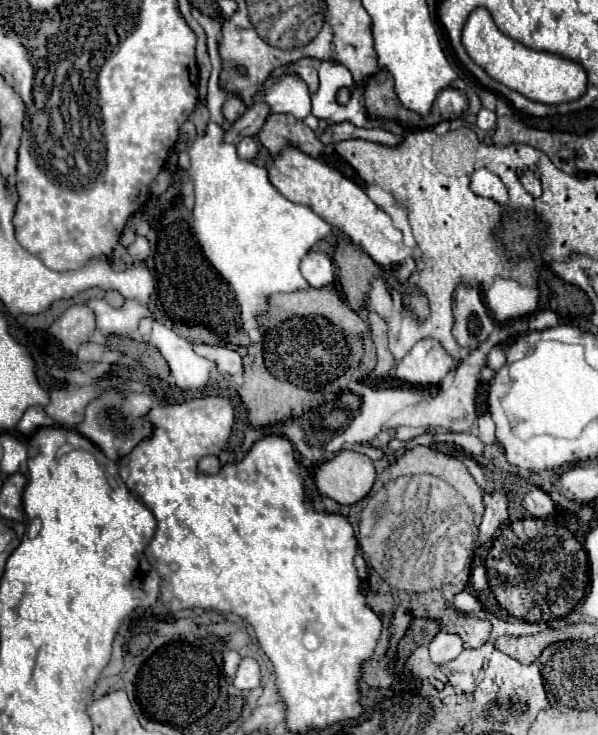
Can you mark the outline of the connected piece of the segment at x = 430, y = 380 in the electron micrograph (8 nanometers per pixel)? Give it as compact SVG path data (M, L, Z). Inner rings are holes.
M431 339L419 341L395 369L395 379L413 387L439 385L443 377L453 369L453 359L447 351Z

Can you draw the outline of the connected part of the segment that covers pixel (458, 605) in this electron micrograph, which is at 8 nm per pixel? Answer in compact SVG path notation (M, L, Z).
M461 591L461 593L457 593L453 597L453 607L457 611L461 611L461 613L475 613L475 611L481 611L483 609L481 607L481 601L475 595L467 593L467 591Z

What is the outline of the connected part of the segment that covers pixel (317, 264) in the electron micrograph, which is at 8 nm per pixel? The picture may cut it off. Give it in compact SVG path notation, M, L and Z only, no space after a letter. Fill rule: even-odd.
M311 251L301 261L301 273L313 287L325 287L335 281L335 265L327 253Z

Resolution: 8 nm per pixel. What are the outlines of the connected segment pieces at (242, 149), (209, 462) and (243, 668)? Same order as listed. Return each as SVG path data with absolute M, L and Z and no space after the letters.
M245 137L239 145L237 145L237 155L241 157L241 159L253 159L255 155L257 155L257 139L253 139L253 137Z
M203 457L197 465L199 473L205 473L205 475L215 475L219 469L221 469L221 463L217 457Z
M245 657L237 669L237 675L233 679L233 687L241 691L251 691L259 687L259 665L255 659Z

